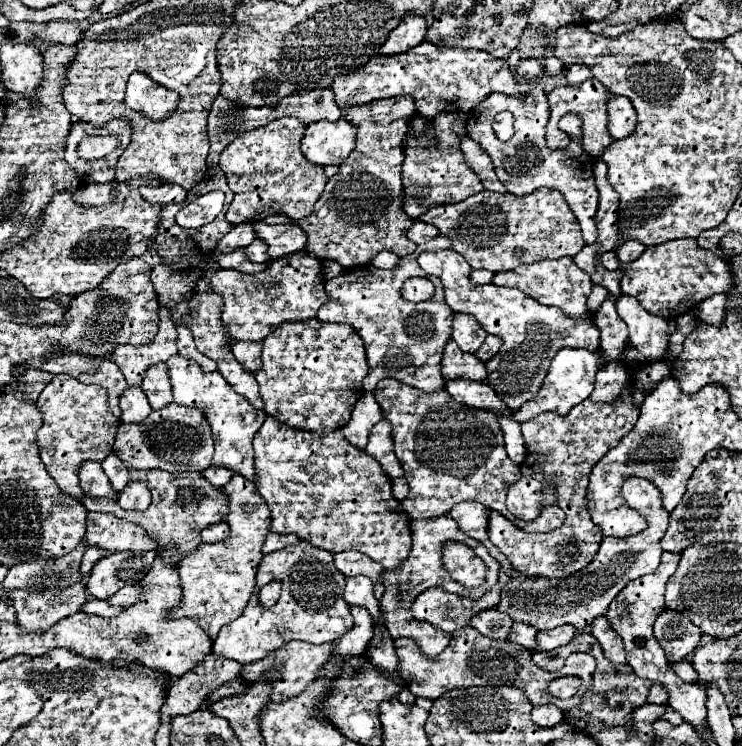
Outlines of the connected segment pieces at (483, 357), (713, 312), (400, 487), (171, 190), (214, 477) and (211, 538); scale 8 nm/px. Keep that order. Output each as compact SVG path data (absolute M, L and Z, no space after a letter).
M488 335L488 337L486 337L486 341L482 343L482 347L480 347L480 349L478 349L474 355L476 355L480 361L484 361L484 363L486 363L490 357L494 357L494 355L498 353L500 345L502 345L502 343L498 341L498 337Z
M718 293L718 295L712 295L712 297L704 299L694 309L694 315L706 317L704 321L710 323L710 325L720 325L724 321L724 305L726 305L726 295L724 293Z
M404 477L392 479L392 493L394 493L394 497L396 497L398 501L406 499L406 495L408 495L408 483L406 483Z
M160 185L160 187L140 187L140 195L148 203L168 205L168 203L182 203L186 199L186 189L178 185Z
M212 465L212 467L208 467L206 471L202 471L202 475L210 481L210 485L222 489L222 487L230 481L232 471L230 471L230 469L222 469L222 467L214 467L214 465Z
M222 521L222 523L214 523L214 525L206 527L206 529L202 531L202 541L204 541L204 543L218 543L218 541L224 541L228 535L230 535L228 523Z

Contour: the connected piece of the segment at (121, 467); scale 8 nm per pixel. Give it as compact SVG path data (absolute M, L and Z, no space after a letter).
M110 453L102 461L102 467L104 467L104 471L106 471L108 479L110 479L112 489L124 489L126 487L126 483L128 483L128 469L114 453Z

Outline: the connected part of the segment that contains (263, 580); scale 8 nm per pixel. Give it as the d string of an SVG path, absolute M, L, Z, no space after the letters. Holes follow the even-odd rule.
M298 541L292 547L264 555L256 573L256 591L252 593L244 613L222 627L212 645L212 653L246 665L266 657L292 639L314 645L340 639L352 627L350 607L342 597L344 581L346 577L332 563L332 553L316 549L306 541ZM270 581L282 581L282 591L276 605L266 609L258 601L258 593Z

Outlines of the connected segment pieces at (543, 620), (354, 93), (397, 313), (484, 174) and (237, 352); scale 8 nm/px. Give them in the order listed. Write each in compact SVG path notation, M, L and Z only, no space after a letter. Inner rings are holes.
M626 479L622 496L630 507L648 519L648 527L632 537L614 539L606 537L600 543L598 553L580 573L568 575L566 579L544 579L544 577L524 577L514 567L510 569L510 583L502 589L502 599L498 611L508 613L512 621L528 623L536 629L554 629L560 625L572 625L576 629L586 629L590 623L608 611L610 601L636 577L648 575L660 565L660 539L668 527L668 513L662 509L660 493L646 479Z
M428 41L402 55L378 53L376 59L370 59L364 67L334 77L330 89L334 91L334 101L342 111L346 111L346 107L354 107L354 103L410 95L414 99L414 107L418 107L418 113L426 119L432 119L440 111L468 113L494 91L522 97L518 81L504 59L496 59L482 49L450 49Z
M438 235L432 241L418 245L414 253L400 259L400 263L390 271L366 265L366 267L350 269L344 275L326 281L328 301L326 301L326 305L322 305L322 309L318 309L316 317L324 323L328 323L328 321L330 323L336 323L336 321L348 323L362 337L364 347L366 347L368 365L370 365L368 375L362 379L364 391L374 391L376 383L384 377L394 377L400 383L412 385L426 393L432 393L432 391L438 391L444 387L444 377L440 373L440 359L442 359L442 351L452 335L454 311L444 301L444 287L442 287L440 279L422 271L416 261L418 251L422 253L428 249L450 249L450 239L446 239L444 235ZM416 276L428 278L436 285L434 297L424 303L410 303L400 297L402 283L406 279ZM420 367L428 367L428 369L432 369L432 373L416 375L416 371Z
M464 137L460 149L464 153L466 165L478 175L478 179L482 181L482 185L486 189L498 191L498 193L506 193L506 187L494 175L494 165L492 165L490 157L486 155L486 151L482 151L482 147L478 143L474 143L470 137Z
M250 341L232 343L232 353L234 353L234 357L236 357L250 373L256 373L256 369L260 367L260 349L262 349L262 343L250 343Z

